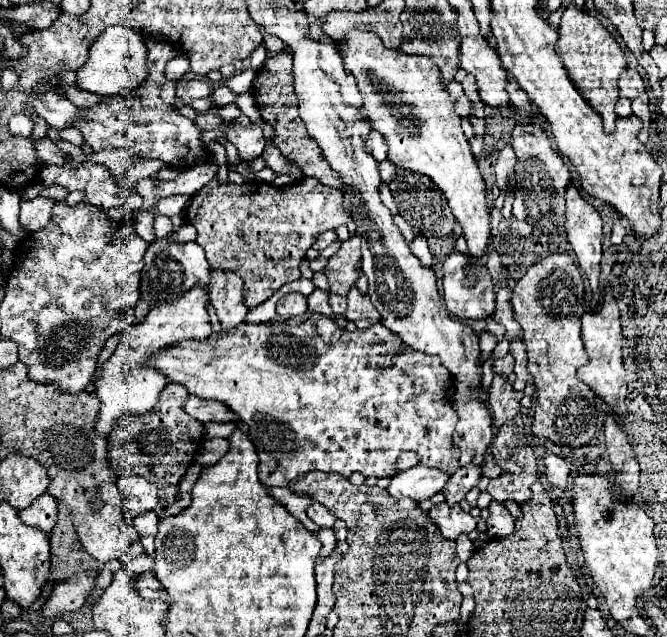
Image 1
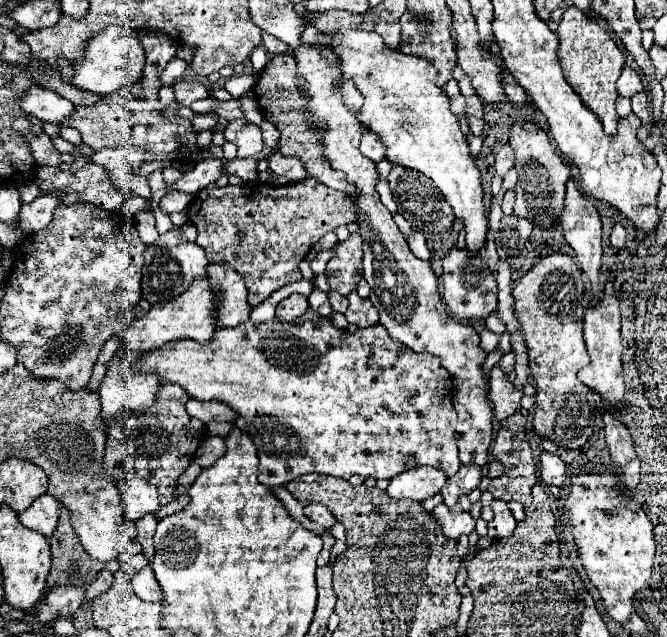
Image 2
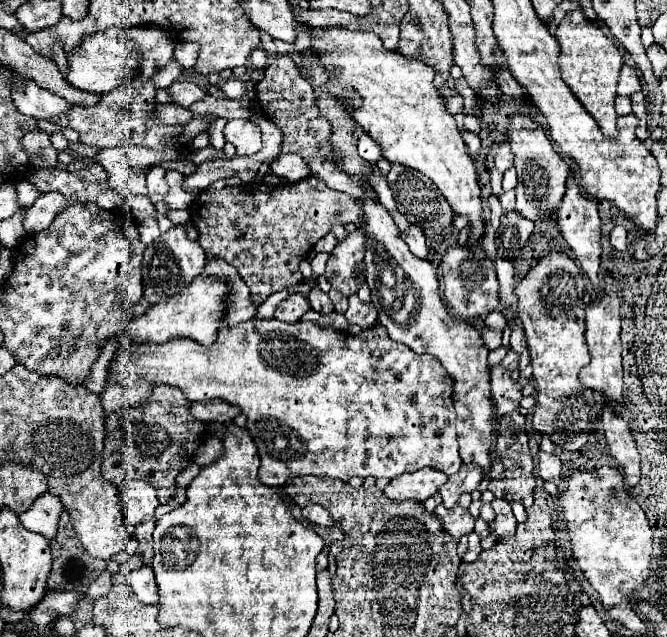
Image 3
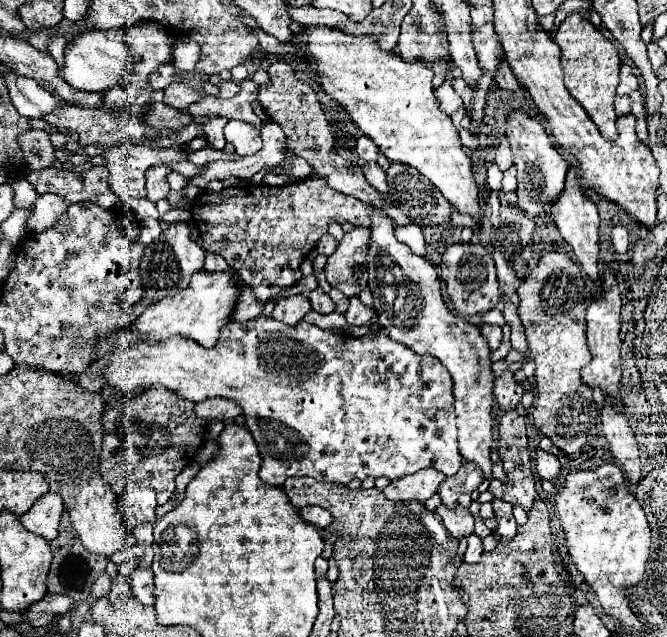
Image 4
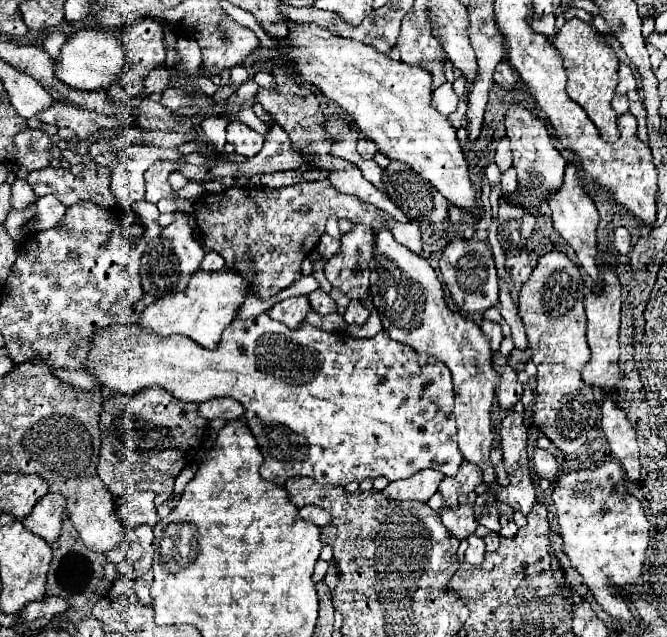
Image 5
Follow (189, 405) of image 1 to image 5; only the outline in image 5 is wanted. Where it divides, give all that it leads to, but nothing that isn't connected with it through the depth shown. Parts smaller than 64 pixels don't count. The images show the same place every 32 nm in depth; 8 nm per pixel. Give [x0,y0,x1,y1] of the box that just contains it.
[198,398,244,421]

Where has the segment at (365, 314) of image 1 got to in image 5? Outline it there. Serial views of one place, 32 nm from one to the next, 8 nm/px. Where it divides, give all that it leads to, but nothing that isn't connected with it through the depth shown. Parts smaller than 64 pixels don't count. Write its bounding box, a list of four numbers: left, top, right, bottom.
[344,300,370,326]

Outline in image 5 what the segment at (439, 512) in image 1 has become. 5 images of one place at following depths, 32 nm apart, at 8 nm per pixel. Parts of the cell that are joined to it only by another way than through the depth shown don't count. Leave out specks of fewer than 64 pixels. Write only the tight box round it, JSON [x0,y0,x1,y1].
[440,500,476,540]

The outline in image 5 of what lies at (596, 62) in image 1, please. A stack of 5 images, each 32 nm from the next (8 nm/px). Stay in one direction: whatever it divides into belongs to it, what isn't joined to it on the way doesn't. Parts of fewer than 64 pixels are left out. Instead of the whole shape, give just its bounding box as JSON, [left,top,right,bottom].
[552,18,619,142]

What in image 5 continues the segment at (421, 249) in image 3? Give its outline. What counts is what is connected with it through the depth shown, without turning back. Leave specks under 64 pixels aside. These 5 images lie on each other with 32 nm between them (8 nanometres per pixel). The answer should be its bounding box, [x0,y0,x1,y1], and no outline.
[194,180,422,298]

